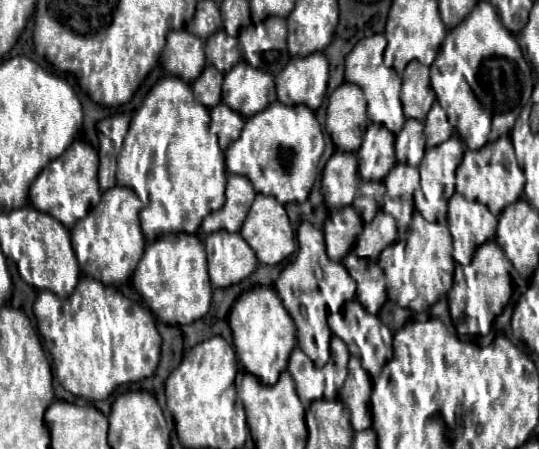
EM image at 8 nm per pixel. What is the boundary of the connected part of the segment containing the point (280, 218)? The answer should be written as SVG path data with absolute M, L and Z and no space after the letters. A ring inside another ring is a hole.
M258 193L256 195L250 211L248 211L248 217L240 229L240 235L248 241L248 245L254 249L256 257L260 263L264 265L276 265L280 263L282 259L290 257L296 249L294 245L294 231L290 227L290 221L288 221L288 215L284 211L284 207L270 195L262 195Z

